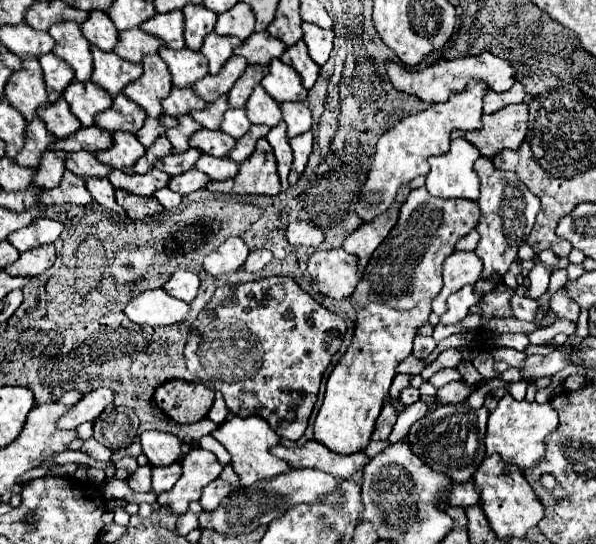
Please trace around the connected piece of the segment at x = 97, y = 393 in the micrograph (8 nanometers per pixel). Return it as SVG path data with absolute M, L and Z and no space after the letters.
M108 387L94 389L94 391L86 393L74 407L68 409L68 413L64 413L58 419L58 427L60 429L76 429L80 423L96 419L108 405L112 405L112 401L114 401L112 389L108 389Z

